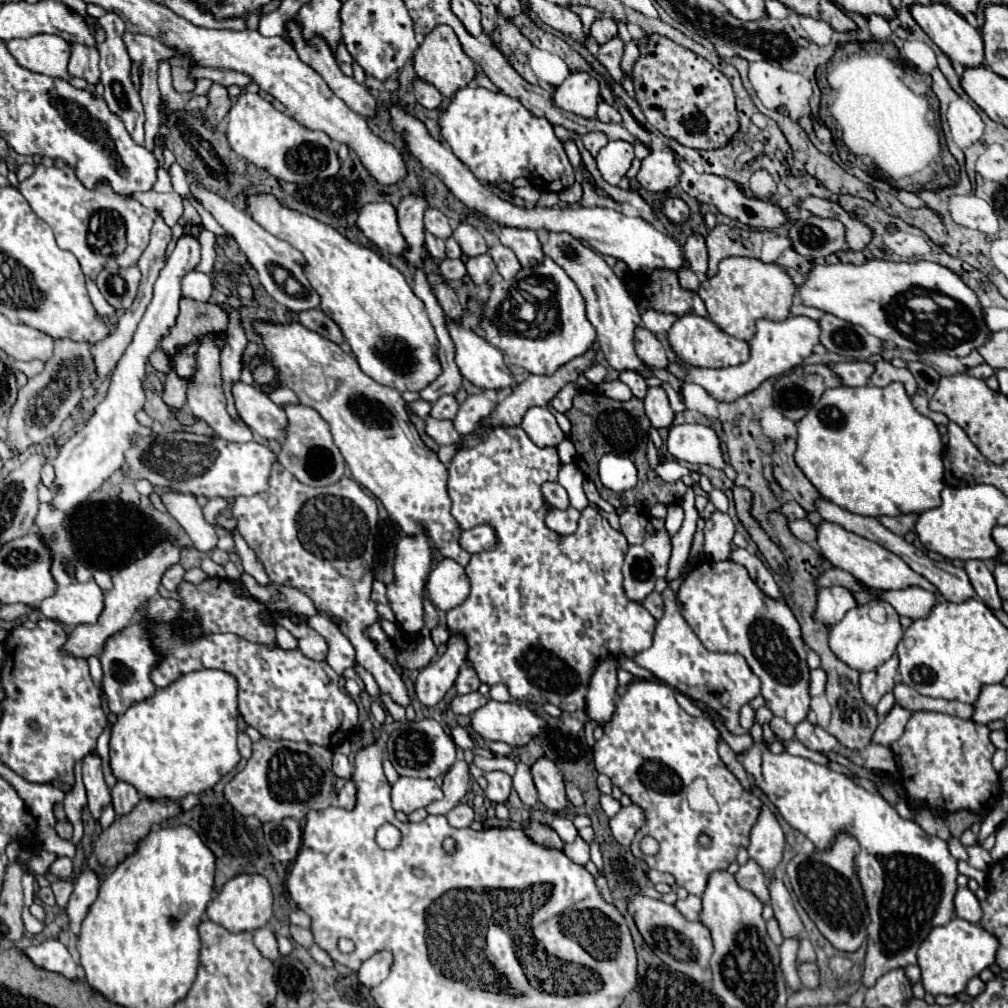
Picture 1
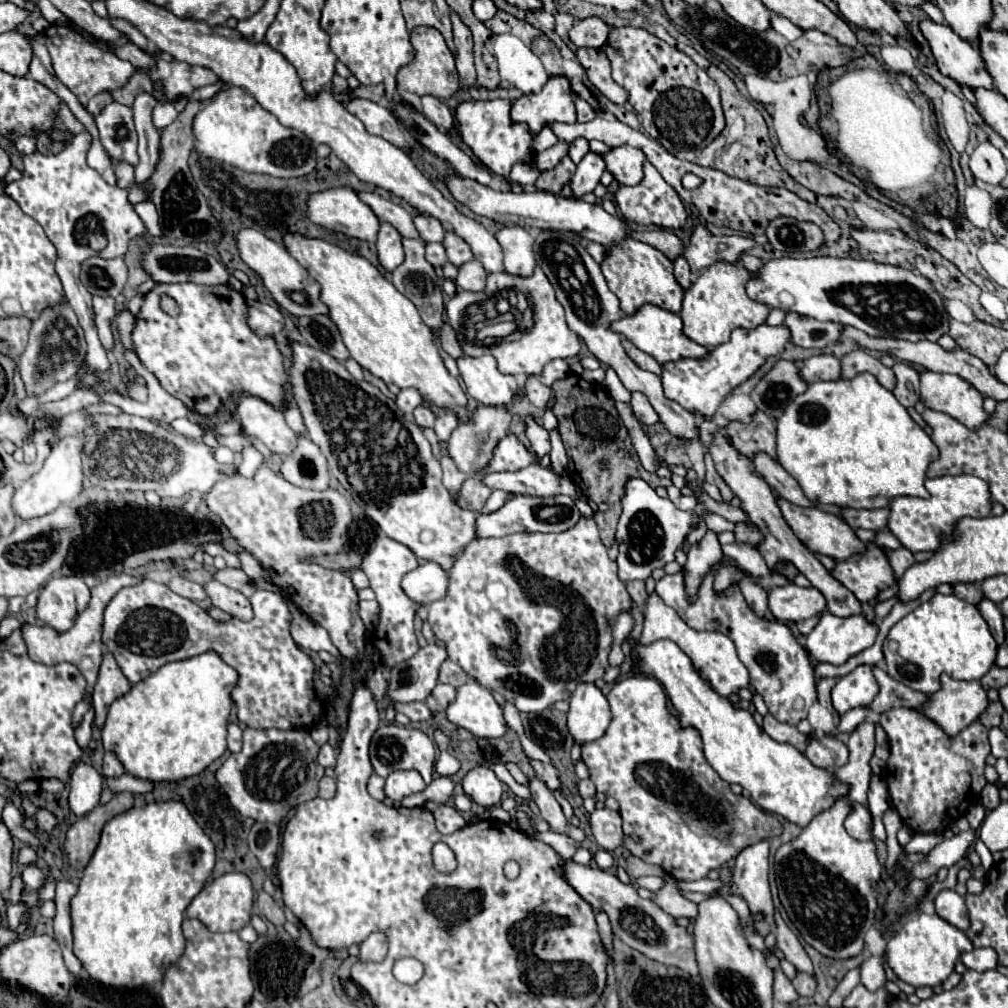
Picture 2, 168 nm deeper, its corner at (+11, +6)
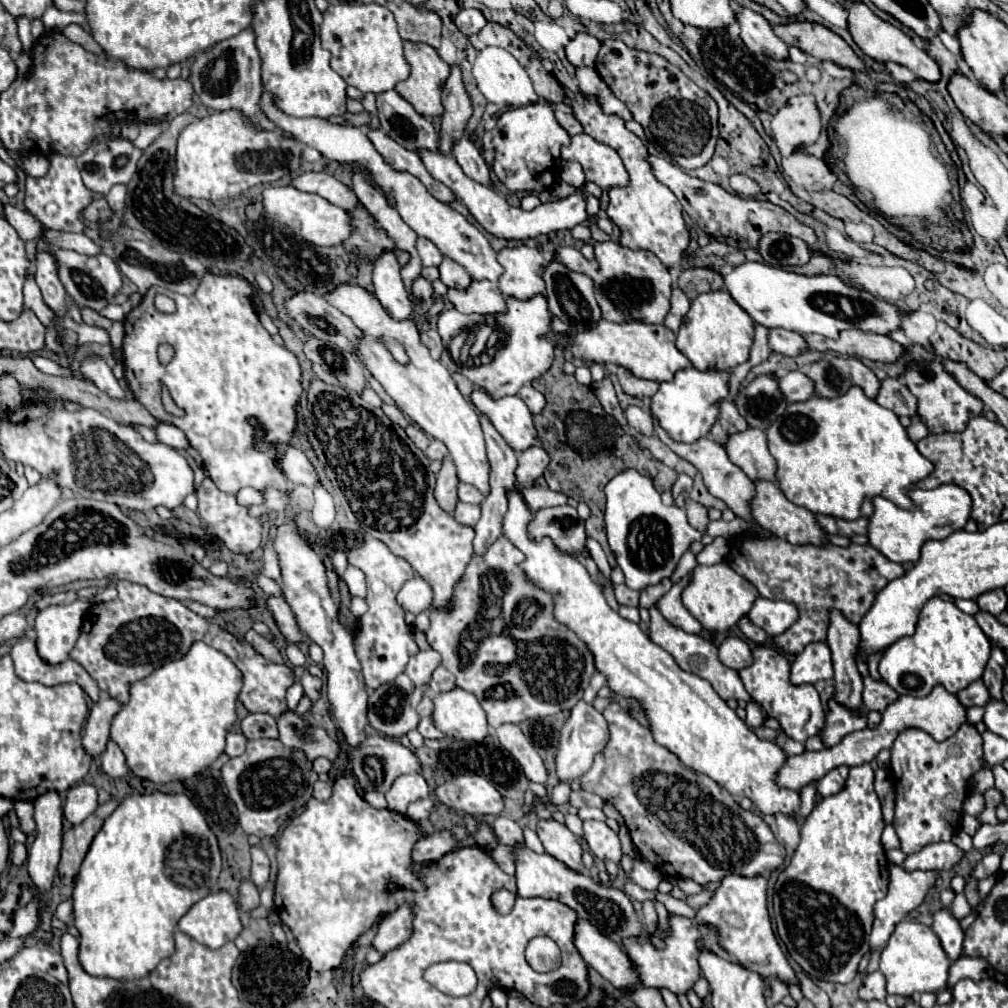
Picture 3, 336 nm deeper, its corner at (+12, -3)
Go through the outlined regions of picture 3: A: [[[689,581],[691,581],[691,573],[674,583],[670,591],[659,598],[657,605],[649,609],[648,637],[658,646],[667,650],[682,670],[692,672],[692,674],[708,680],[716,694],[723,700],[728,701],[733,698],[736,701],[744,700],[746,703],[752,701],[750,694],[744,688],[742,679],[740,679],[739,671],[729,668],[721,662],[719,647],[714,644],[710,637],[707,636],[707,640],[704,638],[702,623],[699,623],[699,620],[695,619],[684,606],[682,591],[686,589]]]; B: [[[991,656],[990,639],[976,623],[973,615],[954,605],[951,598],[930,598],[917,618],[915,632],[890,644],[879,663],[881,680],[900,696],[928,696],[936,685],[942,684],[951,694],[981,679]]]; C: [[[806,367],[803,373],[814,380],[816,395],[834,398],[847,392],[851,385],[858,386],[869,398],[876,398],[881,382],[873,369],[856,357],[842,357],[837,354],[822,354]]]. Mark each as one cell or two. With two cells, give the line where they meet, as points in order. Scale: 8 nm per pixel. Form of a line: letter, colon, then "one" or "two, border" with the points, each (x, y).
A: two, border (657, 605), (658, 611), (668, 622), (685, 631), (702, 634)
B: one
C: one

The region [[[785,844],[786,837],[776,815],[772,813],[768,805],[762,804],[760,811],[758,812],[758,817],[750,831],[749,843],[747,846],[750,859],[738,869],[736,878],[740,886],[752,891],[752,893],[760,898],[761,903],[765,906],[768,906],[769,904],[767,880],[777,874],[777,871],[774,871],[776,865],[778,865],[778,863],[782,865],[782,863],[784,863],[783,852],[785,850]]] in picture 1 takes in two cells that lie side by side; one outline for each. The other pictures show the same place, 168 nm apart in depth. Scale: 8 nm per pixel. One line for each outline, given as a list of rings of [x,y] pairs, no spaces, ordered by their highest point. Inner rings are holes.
[[[762,804],[758,817],[750,831],[747,846],[750,858],[764,870],[765,877],[777,874],[776,865],[783,862],[786,837],[782,827],[768,805]]]
[[[748,859],[747,863],[741,865],[736,873],[736,878],[740,886],[749,889],[765,906],[769,904],[769,892],[767,889],[767,880],[764,870],[754,859]]]

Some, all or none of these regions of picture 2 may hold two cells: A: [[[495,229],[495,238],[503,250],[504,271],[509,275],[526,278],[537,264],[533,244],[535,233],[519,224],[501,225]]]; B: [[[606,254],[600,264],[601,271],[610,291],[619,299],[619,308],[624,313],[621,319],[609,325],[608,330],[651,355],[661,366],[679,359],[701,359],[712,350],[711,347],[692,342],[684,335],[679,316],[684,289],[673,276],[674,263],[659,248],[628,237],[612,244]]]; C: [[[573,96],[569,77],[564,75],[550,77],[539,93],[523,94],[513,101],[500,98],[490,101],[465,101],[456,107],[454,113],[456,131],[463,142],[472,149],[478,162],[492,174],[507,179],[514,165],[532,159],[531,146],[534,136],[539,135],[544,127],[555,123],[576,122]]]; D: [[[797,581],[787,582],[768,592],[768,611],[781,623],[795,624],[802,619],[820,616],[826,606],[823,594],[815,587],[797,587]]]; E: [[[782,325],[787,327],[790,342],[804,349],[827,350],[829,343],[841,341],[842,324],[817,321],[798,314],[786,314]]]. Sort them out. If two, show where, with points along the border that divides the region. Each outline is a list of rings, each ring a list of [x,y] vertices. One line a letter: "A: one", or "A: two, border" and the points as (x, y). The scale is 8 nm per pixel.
A: one
B: two, border (678, 314), (654, 304), (644, 303), (635, 312), (624, 315)
C: two, border (512, 101), (508, 113), (510, 119), (513, 122), (522, 122), (533, 136)
D: one
E: one

